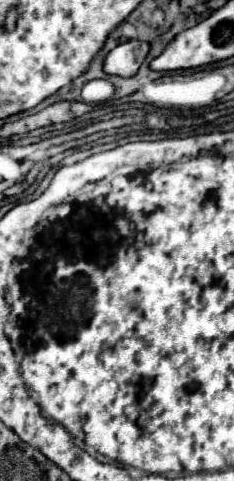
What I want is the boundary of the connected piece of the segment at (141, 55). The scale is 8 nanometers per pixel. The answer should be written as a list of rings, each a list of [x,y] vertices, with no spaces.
[[[127,41],[117,45],[107,57],[105,57],[105,73],[119,75],[119,77],[133,77],[141,63],[145,61],[149,53],[149,43],[145,41]]]

